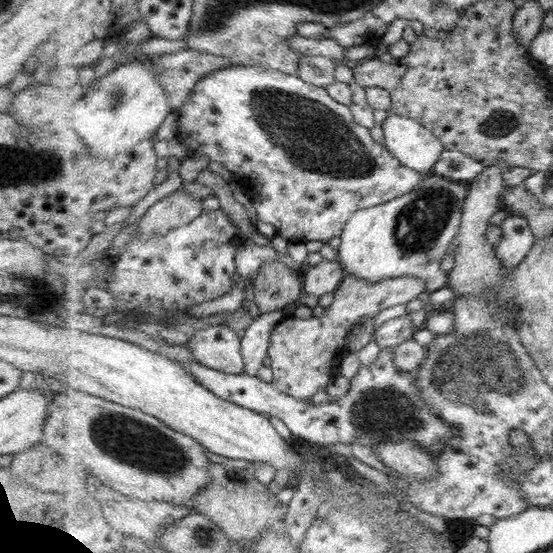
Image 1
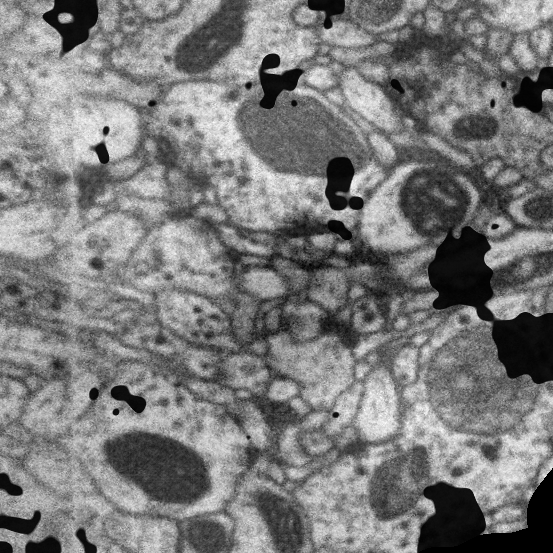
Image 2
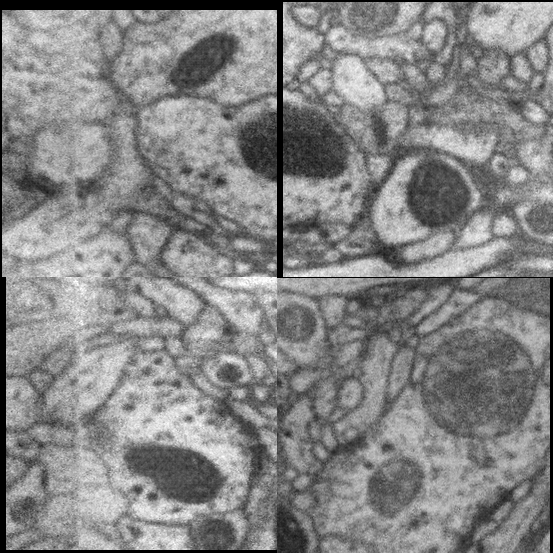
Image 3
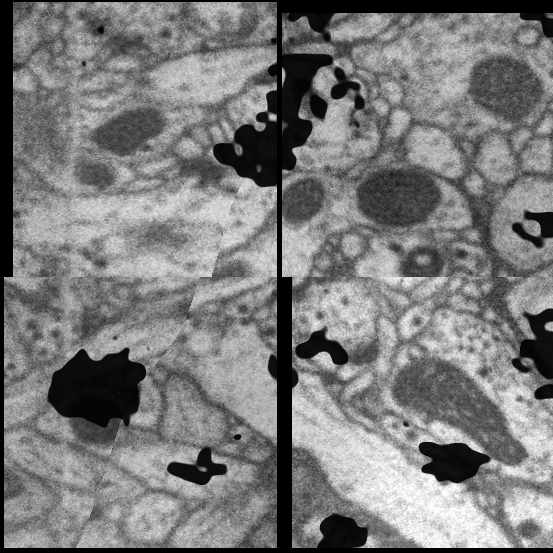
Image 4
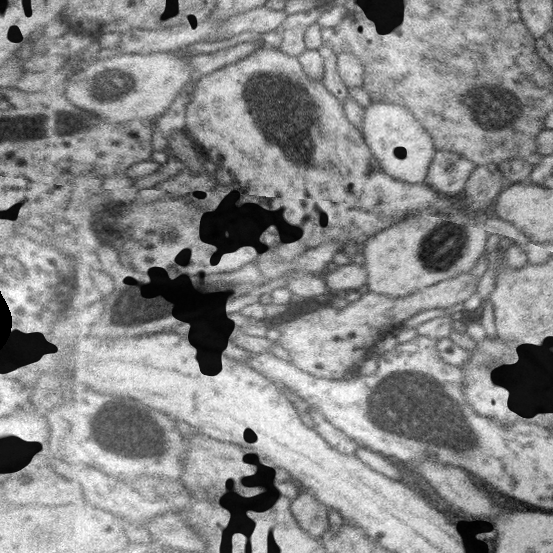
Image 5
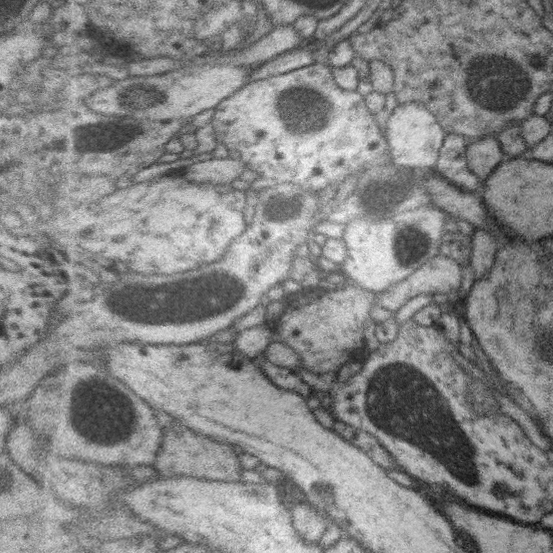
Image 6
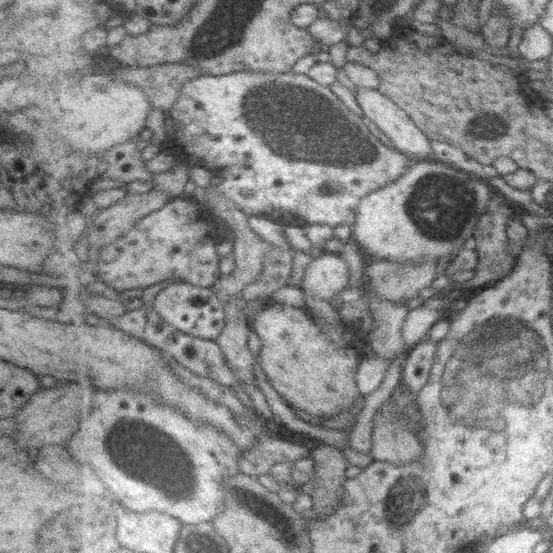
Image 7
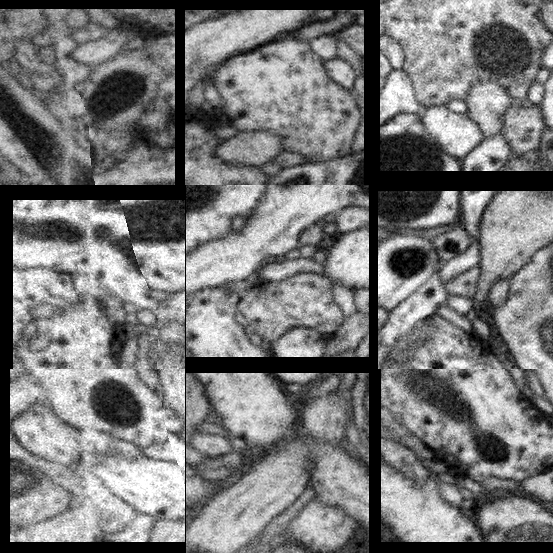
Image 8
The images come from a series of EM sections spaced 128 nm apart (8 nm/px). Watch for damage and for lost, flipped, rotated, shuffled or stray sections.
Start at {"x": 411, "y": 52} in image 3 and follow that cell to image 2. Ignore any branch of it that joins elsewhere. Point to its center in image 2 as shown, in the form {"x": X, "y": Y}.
{"x": 340, "y": 33}

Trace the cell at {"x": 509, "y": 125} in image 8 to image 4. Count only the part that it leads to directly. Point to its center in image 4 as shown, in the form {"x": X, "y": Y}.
{"x": 539, "y": 159}

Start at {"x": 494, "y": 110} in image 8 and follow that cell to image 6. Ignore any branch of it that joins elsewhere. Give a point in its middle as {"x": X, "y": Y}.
{"x": 485, "y": 156}

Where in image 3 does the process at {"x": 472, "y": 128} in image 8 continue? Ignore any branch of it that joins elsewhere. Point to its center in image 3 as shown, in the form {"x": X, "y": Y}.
{"x": 352, "y": 80}

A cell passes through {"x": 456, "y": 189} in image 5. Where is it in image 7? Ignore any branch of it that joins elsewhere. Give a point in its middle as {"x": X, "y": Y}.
{"x": 453, "y": 156}

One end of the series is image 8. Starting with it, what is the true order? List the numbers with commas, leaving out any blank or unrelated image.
8, 4, 6, 5, 1, 7, 2, 3

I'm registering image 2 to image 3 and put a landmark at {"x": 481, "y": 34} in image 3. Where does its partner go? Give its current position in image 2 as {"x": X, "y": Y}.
{"x": 475, "y": 32}

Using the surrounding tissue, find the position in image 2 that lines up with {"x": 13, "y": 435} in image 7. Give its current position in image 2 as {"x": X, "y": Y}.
{"x": 0, "y": 437}

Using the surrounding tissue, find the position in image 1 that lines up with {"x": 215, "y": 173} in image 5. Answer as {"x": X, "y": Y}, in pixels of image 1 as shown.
{"x": 220, "y": 167}

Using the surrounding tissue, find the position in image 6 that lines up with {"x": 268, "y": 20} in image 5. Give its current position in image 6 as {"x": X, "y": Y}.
{"x": 301, "y": 41}

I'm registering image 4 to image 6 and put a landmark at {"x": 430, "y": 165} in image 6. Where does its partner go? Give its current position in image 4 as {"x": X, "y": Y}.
{"x": 444, "y": 176}

